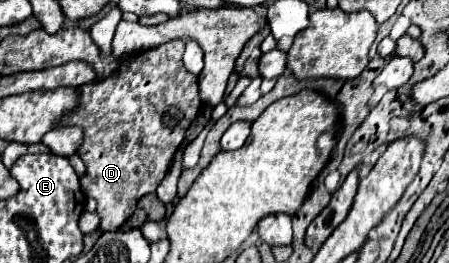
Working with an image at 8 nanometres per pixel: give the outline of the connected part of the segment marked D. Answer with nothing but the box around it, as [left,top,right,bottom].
[57,39,203,231]

